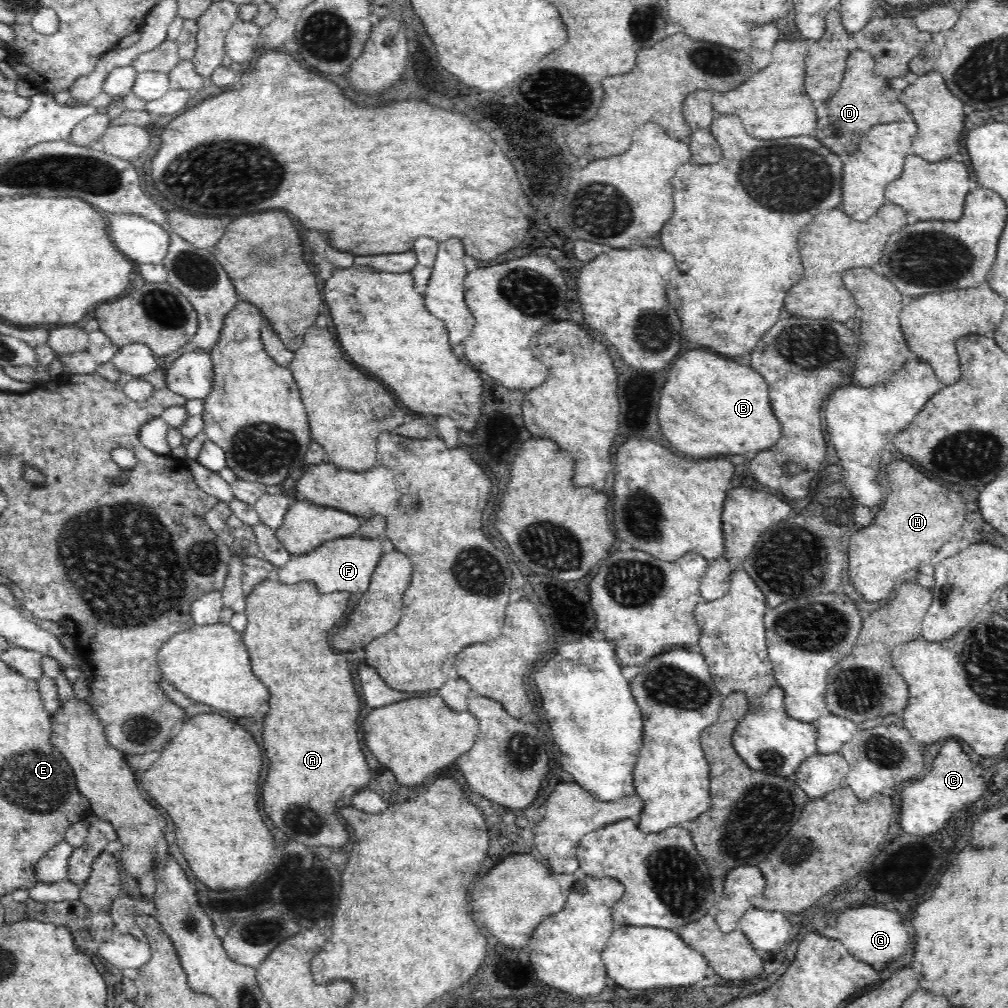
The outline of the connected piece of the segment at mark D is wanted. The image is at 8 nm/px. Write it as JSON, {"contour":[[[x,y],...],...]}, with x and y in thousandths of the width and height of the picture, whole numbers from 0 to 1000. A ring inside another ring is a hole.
{"contour":[[[853,48],[842,52],[836,78],[825,97],[808,103],[812,119],[807,135],[834,156],[847,151],[857,135],[870,123],[903,117],[903,110],[892,100],[891,92],[882,86],[878,76],[869,73],[865,52]]]}

